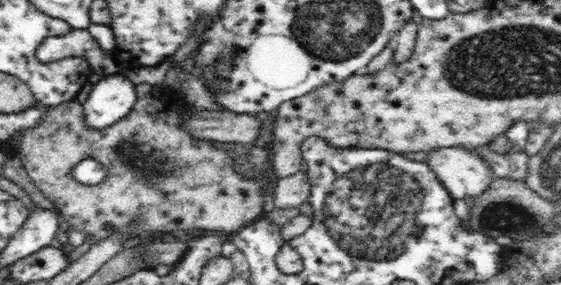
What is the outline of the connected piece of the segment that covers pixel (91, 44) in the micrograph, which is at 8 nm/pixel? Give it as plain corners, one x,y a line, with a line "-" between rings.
72,29
67,36
50,36
44,39
40,46
38,46
36,52
36,59
39,59
42,62
52,62
56,60
62,60
62,58
70,57
84,57
90,64
93,72
100,72
104,76
114,75
118,72
118,66
116,62
109,58
106,51
100,47
92,34
89,32
89,29

